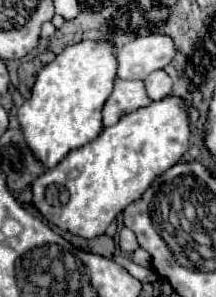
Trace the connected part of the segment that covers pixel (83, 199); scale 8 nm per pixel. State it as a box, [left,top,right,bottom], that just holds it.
[33,97,189,239]

